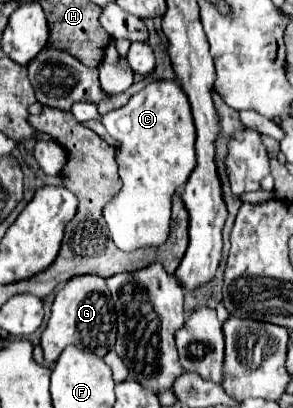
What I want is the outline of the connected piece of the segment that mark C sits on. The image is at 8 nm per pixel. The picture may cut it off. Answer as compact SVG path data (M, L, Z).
M155 80L135 94L125 106L105 114L105 128L117 142L115 158L119 164L119 176L123 180L121 192L103 210L111 238L115 246L125 252L137 250L141 246L161 246L169 236L171 198L181 186L185 186L189 174L195 168L195 126L189 100L175 80Z

